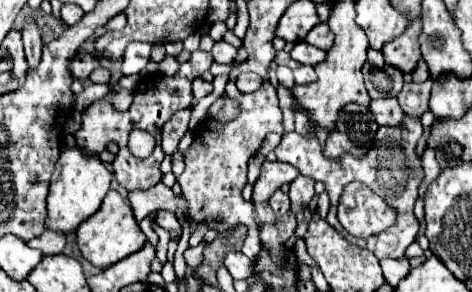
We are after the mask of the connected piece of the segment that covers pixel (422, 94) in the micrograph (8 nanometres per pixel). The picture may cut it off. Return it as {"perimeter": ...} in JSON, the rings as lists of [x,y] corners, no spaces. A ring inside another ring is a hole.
{"perimeter":[[[428,77],[422,83],[404,83],[404,89],[398,93],[398,101],[400,107],[408,113],[408,115],[422,115],[428,109],[428,99],[430,99],[430,87],[432,87],[432,77]],[[408,95],[416,95],[420,99],[420,105],[416,109],[410,109],[406,103]]]}

